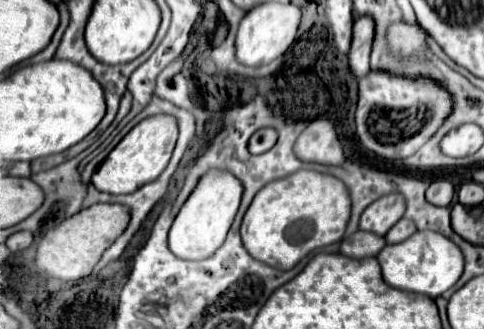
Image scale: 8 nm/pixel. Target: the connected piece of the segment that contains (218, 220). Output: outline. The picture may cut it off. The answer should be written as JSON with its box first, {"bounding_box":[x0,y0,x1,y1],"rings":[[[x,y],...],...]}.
{"bounding_box":[169,172,243,260],"rings":[[[207,172],[179,210],[169,230],[169,250],[175,252],[175,256],[181,260],[209,258],[225,242],[225,236],[241,202],[241,192],[243,186],[229,172]]]}

